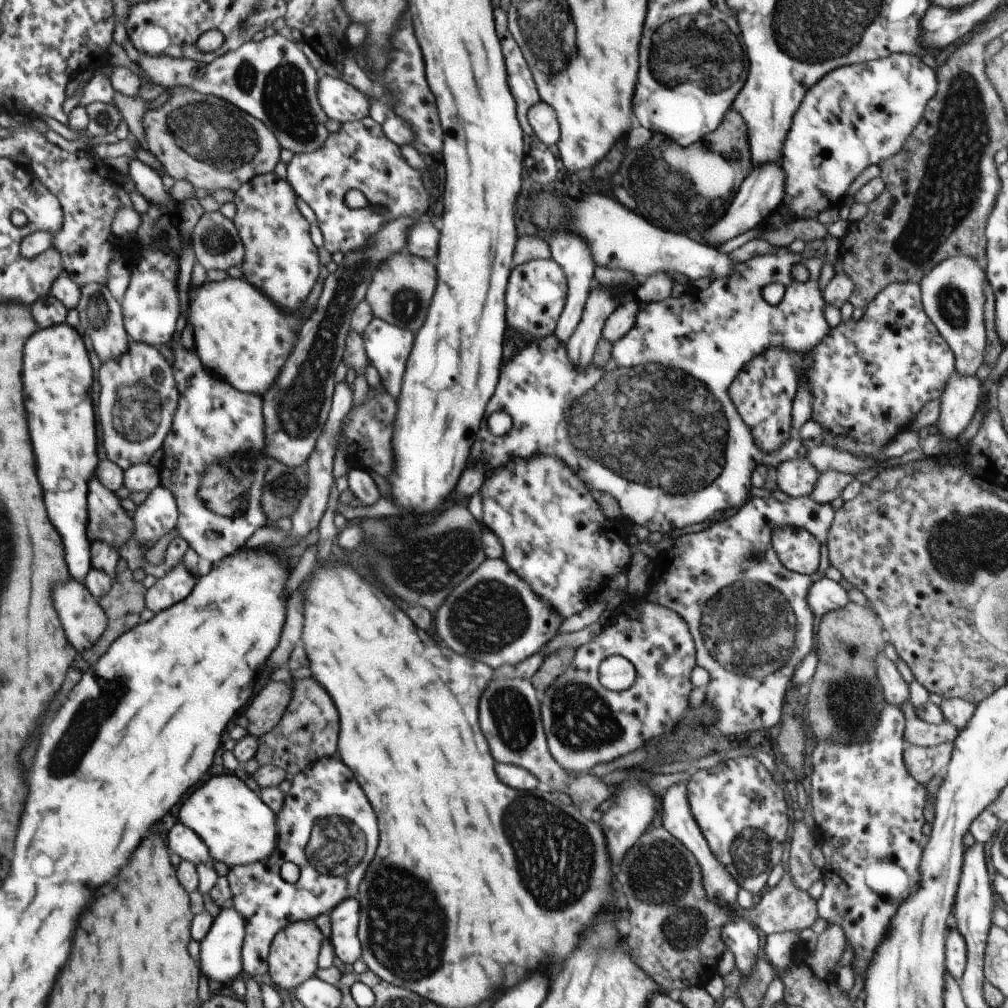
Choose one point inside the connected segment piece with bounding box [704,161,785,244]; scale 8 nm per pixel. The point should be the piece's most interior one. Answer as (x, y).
(760, 194)

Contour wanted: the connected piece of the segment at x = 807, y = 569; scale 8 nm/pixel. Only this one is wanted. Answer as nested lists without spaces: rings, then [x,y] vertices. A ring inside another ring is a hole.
[[[776,527],[772,544],[781,563],[791,571],[812,574],[819,567],[821,544],[813,534],[798,527]]]

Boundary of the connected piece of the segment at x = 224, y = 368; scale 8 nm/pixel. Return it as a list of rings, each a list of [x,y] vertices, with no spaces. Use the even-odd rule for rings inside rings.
[[[226,278],[222,281],[206,281],[201,287],[187,290],[183,310],[188,312],[187,324],[193,330],[195,352],[204,368],[214,376],[228,381],[240,392],[263,394],[275,383],[288,355],[297,341],[296,320],[305,311],[302,306],[294,313],[283,311],[275,305],[263,292],[244,278]]]

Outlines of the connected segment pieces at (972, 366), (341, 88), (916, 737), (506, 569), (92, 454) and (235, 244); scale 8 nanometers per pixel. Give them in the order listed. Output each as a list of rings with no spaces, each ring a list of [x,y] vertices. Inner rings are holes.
[[[965,256],[940,261],[919,282],[924,312],[955,354],[955,372],[961,377],[974,377],[983,364],[987,343],[984,318],[986,283],[985,267]]]
[[[321,74],[317,83],[317,97],[328,118],[338,122],[352,122],[369,116],[371,102],[367,95],[340,78]]]
[[[910,700],[904,702],[900,709],[904,713],[906,745],[933,747],[954,742],[959,734],[957,728],[946,720],[942,724],[933,725],[919,719]]]
[[[486,559],[454,592],[448,600],[436,610],[434,626],[438,636],[446,642],[454,652],[468,656],[472,660],[480,660],[492,668],[502,664],[518,664],[528,656],[536,654],[548,641],[560,632],[558,628],[563,618],[547,603],[525,580],[522,580],[504,559]]]
[[[68,323],[40,330],[26,342],[24,404],[36,458],[36,474],[44,488],[50,522],[60,528],[60,536],[64,544],[68,544],[69,576],[82,584],[94,568],[87,536],[90,482],[94,470],[98,470],[96,418],[90,400],[92,382],[94,376],[84,342]]]
[[[220,211],[204,212],[191,234],[196,260],[206,269],[224,270],[239,267],[245,248],[233,223]]]

